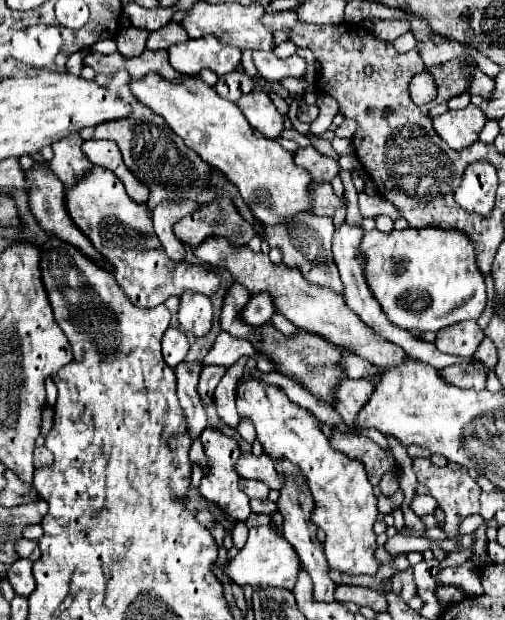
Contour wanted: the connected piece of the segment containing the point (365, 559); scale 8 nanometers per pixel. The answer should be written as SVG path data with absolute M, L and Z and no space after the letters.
M251 376L247 382L239 382L237 412L251 418L257 430L257 440L275 462L279 458L287 458L307 476L309 490L315 500L311 520L327 534L325 556L331 570L353 576L375 576L381 566L381 562L375 558L377 538L373 532L373 524L377 520L377 498L365 476L363 464L331 448L327 436L319 428L317 418L291 402L277 386L257 382Z

